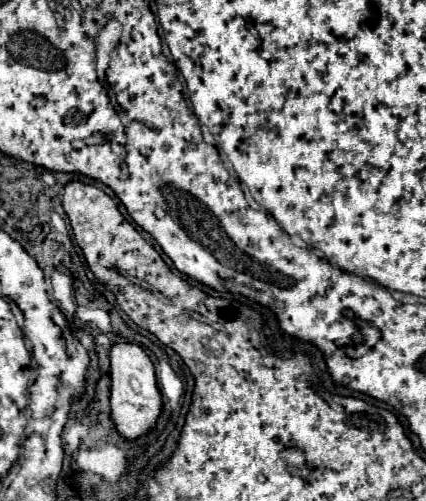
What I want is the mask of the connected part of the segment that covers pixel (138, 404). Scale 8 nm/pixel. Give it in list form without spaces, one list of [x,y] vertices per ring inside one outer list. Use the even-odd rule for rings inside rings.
[[[115,344],[111,348],[111,378],[111,416],[117,424],[117,432],[127,440],[135,440],[155,426],[161,412],[161,394],[155,382],[153,362],[137,344]]]

